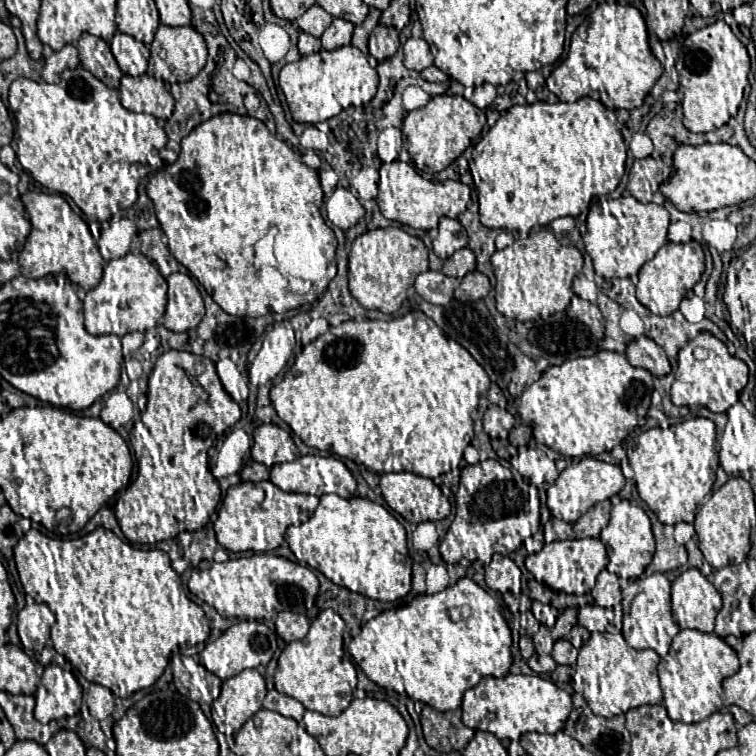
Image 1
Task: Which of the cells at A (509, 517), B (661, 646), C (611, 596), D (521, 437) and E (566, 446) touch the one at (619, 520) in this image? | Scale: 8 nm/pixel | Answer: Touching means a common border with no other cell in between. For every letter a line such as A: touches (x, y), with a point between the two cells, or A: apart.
A: apart
B: touches (635, 579)
C: touches (614, 573)
D: apart
E: apart

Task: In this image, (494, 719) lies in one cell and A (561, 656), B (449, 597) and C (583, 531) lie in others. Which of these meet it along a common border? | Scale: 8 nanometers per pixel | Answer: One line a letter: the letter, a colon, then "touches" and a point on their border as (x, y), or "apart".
A: apart
B: touches (478, 682)
C: apart

